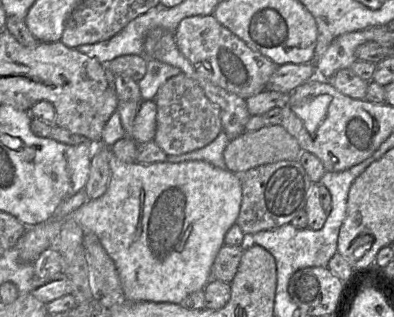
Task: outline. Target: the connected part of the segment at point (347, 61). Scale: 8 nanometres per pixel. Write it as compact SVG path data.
M373 27L338 36L331 42L324 55L316 63L316 76L328 80L337 71L350 68L356 61L356 48L372 40Z

